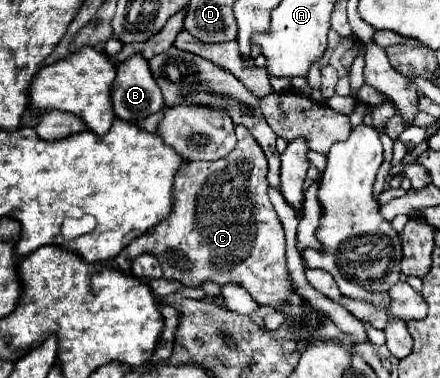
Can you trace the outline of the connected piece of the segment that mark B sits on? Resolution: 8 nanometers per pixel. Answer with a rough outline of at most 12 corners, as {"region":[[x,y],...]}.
{"region":[[117,64],[111,104],[119,120],[141,122],[165,108],[149,64]]}

